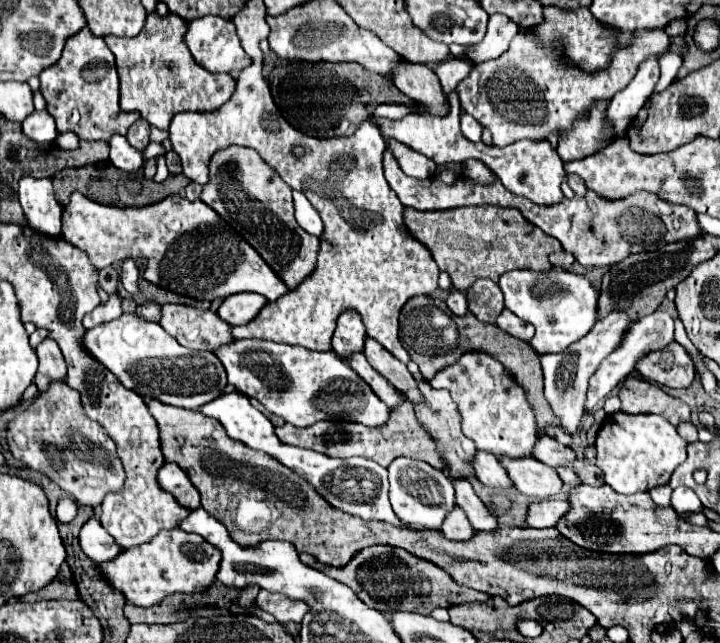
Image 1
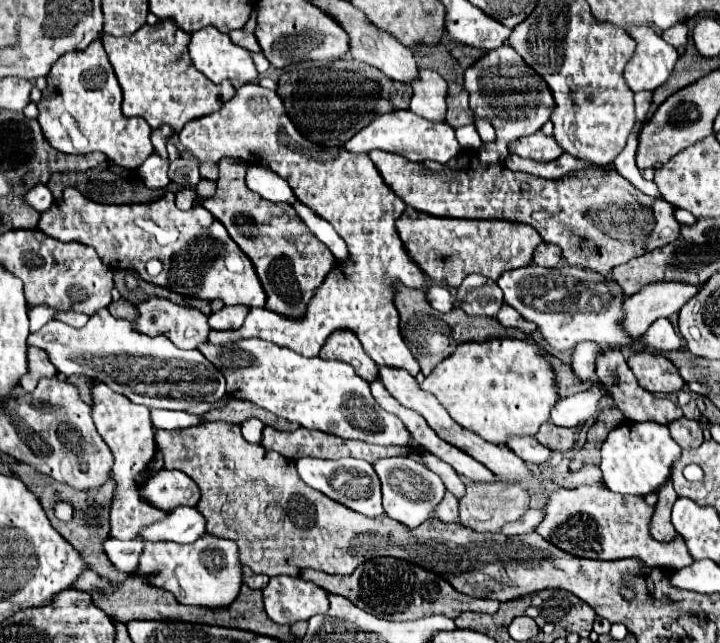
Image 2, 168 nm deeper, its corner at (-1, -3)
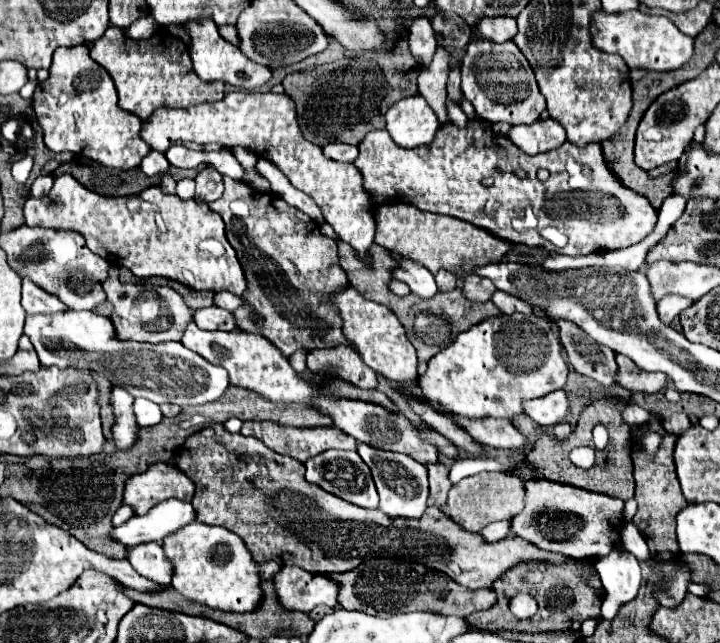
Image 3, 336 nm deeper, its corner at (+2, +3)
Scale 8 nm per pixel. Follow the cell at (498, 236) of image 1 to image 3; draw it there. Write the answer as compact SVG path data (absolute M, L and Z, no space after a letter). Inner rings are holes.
M394 202L380 206L376 210L376 244L388 248L400 258L410 258L426 266L432 274L438 270L448 270L452 274L470 274L472 268L484 266L488 262L500 262L506 254L510 254L516 246L496 238L494 234L486 234L478 226L470 222L456 220L452 216L440 216L432 212L422 212L416 206L408 206L406 202Z

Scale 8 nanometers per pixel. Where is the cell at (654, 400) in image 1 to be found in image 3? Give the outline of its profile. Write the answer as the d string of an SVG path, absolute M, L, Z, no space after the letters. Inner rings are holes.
M556 322L560 328L560 340L566 348L568 360L576 372L590 376L606 388L616 388L616 354L610 348L600 346L584 330L572 322Z

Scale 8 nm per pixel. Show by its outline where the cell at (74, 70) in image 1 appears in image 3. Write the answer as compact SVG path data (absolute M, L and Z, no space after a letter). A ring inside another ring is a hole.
M86 44L72 50L56 50L50 78L36 86L32 106L44 132L44 144L52 152L68 150L116 170L140 166L140 160L150 152L150 146L140 136L142 120L136 114L120 110L110 74L92 60Z

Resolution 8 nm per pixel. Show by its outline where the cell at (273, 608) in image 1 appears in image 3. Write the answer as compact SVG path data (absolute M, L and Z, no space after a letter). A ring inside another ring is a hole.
M284 566L274 576L274 590L280 606L292 612L310 612L324 604L334 608L338 586L334 580L302 570L300 566Z

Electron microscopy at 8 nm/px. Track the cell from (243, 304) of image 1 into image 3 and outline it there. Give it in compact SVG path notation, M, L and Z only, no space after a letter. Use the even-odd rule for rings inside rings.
M208 306L208 308L196 310L194 322L202 330L234 330L236 328L234 314L230 310L218 308L218 306Z

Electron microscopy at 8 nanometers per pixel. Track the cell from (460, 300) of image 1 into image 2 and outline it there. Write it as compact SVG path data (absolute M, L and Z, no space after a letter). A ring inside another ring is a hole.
M431 284L431 286L427 286L425 296L427 296L427 302L439 312L449 312L453 308L453 296L445 286Z

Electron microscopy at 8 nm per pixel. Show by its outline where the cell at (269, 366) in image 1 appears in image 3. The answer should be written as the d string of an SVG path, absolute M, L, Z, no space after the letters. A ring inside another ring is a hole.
M190 324L184 332L182 344L186 348L190 348L192 352L204 356L208 362L222 366L228 372L232 386L252 390L252 392L260 394L262 398L276 402L276 404L282 402L282 404L316 406L320 410L320 414L328 416L336 428L354 436L358 442L364 442L364 444L380 448L380 450L408 454L424 466L430 466L432 462L440 462L436 448L430 446L428 442L424 442L422 438L418 438L416 430L410 426L410 422L402 414L394 414L394 412L390 412L378 404L372 404L372 402L336 396L328 384L328 380L336 378L332 372L314 372L312 376L316 376L320 382L306 380L300 372L296 372L292 368L290 360L284 358L284 354L280 354L280 350L276 350L276 346L272 346L272 342L268 342L268 338L264 338L262 334L248 334L242 330L208 332L208 330L200 330L196 324Z

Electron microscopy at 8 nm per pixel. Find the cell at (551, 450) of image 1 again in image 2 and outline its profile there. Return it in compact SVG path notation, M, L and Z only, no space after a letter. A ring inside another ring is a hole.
M511 436L511 438L505 442L505 446L507 446L511 452L515 452L521 460L533 462L533 464L543 464L543 462L549 458L549 454L551 454L549 448L545 448L543 444L539 444L539 442L537 442L535 438L531 438L531 436Z

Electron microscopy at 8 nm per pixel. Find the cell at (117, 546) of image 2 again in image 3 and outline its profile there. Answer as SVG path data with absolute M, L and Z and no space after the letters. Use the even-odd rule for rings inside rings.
M148 542L140 546L130 546L126 548L126 560L140 576L158 584L170 584L172 566L168 564L160 544Z

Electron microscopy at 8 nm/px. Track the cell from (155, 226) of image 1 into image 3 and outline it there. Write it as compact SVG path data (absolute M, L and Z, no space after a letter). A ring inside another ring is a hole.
M70 174L54 178L50 194L44 198L28 198L24 204L28 226L54 230L74 230L84 236L88 248L106 256L112 266L126 266L138 278L160 276L176 280L192 290L232 292L242 296L246 290L244 270L236 258L232 244L226 240L222 218L204 202L182 200L176 194L164 194L154 186L134 196L100 196L90 192Z

